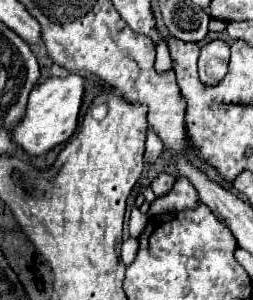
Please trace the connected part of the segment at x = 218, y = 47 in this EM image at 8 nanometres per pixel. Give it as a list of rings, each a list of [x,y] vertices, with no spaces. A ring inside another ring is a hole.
[[[212,40],[202,48],[200,60],[198,60],[198,74],[202,84],[214,86],[218,84],[226,72],[230,62],[230,46],[224,40]]]

